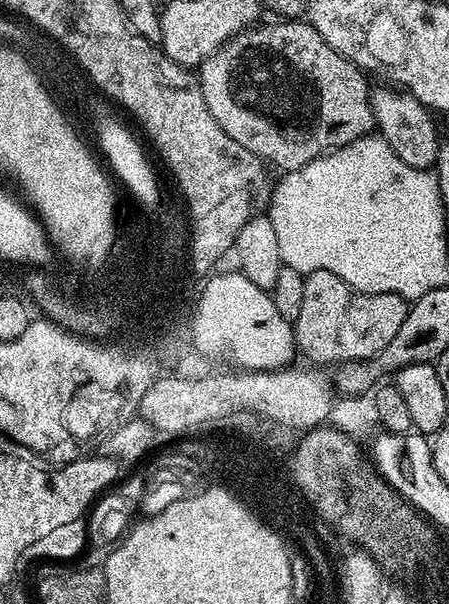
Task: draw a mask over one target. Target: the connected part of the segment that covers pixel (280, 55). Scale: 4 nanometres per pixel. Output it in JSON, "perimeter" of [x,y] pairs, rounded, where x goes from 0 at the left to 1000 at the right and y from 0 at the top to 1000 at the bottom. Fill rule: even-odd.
{"perimeter":[[[612,33],[606,43],[586,41],[570,40],[523,58],[499,76],[479,83],[474,93],[459,96],[452,108],[439,116],[443,144],[457,159],[457,172],[465,172],[465,185],[474,185],[474,199],[483,199],[483,205],[492,205],[492,212],[503,222],[519,225],[519,232],[528,232],[528,238],[537,238],[537,245],[555,245],[555,252],[584,262],[588,270],[601,272],[606,276],[610,276],[608,273],[624,275],[624,283],[637,285],[668,281],[673,275],[688,272],[697,263],[726,255],[731,248],[746,248],[755,242],[824,224],[837,214],[831,179],[826,177],[826,149],[822,141],[817,142],[822,129],[811,118],[742,79],[733,79],[733,73],[724,73],[715,53],[699,50],[690,36],[682,33]]]}

